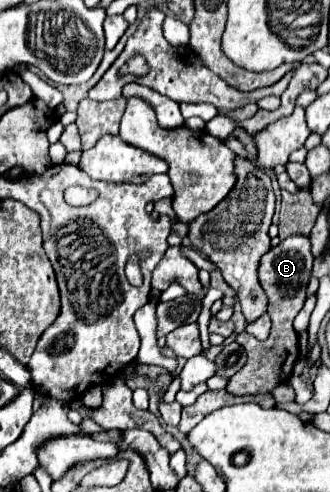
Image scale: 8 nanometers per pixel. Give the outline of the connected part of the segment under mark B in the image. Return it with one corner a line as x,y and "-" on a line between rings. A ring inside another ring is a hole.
303,235
287,237
285,241
281,241
277,247
273,247
271,251
267,251
261,257
261,263
258,266
258,279
268,296
267,313
273,321
273,327
271,327
271,333
265,341
259,341
249,333
239,333
235,337
235,341
239,345
243,345
247,351
247,363
239,373
235,373
229,379
229,385
225,389
231,395
271,393
271,389
277,387
279,383
283,383
287,377
283,369
285,369
285,361
289,355
289,347
291,347
291,371
293,371
293,365
299,359
299,335
293,329
293,319
305,303
311,267
313,267
311,245
309,245
309,237
303,237

